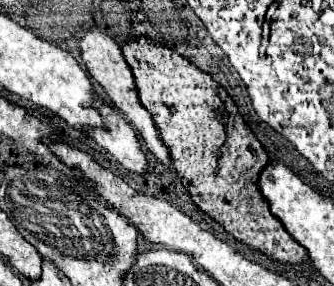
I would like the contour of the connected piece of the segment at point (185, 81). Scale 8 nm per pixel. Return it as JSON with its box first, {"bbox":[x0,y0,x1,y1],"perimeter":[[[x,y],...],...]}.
{"bbox":[121,37,307,263],"perimeter":[[[145,37],[121,45],[135,75],[141,103],[153,115],[163,143],[171,151],[173,167],[195,205],[213,217],[237,241],[281,263],[307,263],[307,251],[271,215],[269,203],[259,189],[259,173],[271,163],[269,153],[241,119],[227,91],[185,57]]]}

